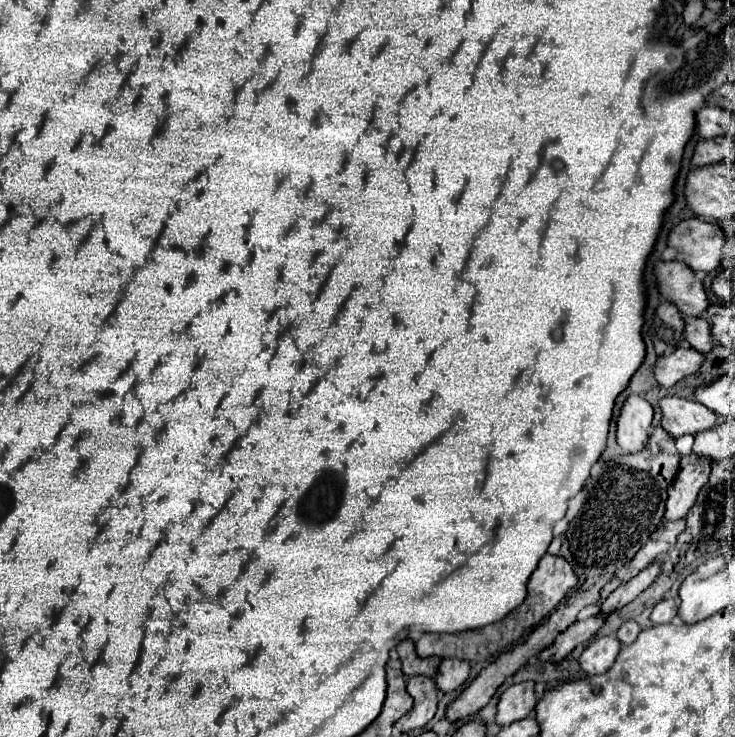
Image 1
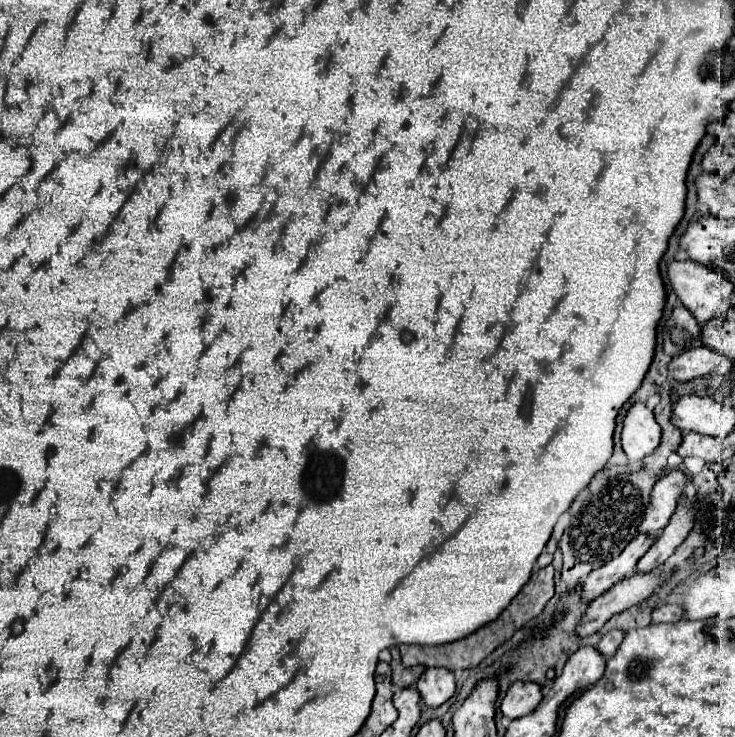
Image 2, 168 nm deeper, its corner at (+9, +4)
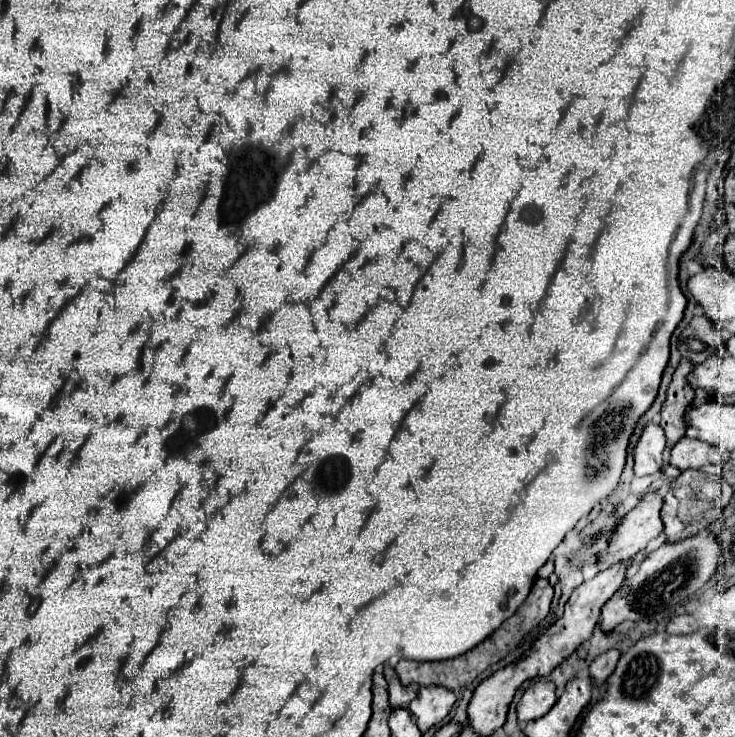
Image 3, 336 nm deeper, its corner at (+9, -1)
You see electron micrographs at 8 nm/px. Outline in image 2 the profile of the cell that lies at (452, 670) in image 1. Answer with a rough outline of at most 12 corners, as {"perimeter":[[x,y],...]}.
{"perimeter":[[428,668],[416,690],[426,706],[438,708],[456,692],[454,674]]}

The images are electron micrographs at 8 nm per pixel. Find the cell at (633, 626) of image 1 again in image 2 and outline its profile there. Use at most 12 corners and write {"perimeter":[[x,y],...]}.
{"perimeter":[[612,630],[596,648],[602,656],[616,654],[624,640],[624,632]]}

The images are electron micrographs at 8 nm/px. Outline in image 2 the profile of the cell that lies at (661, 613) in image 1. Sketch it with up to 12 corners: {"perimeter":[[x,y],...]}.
{"perimeter":[[676,604],[654,610],[656,622],[674,624],[684,618]]}

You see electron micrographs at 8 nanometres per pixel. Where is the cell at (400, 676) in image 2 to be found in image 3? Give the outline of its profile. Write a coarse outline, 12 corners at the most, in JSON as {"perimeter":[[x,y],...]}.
{"perimeter":[[384,665],[390,705],[406,707],[416,697],[416,683],[402,685],[394,667]]}

